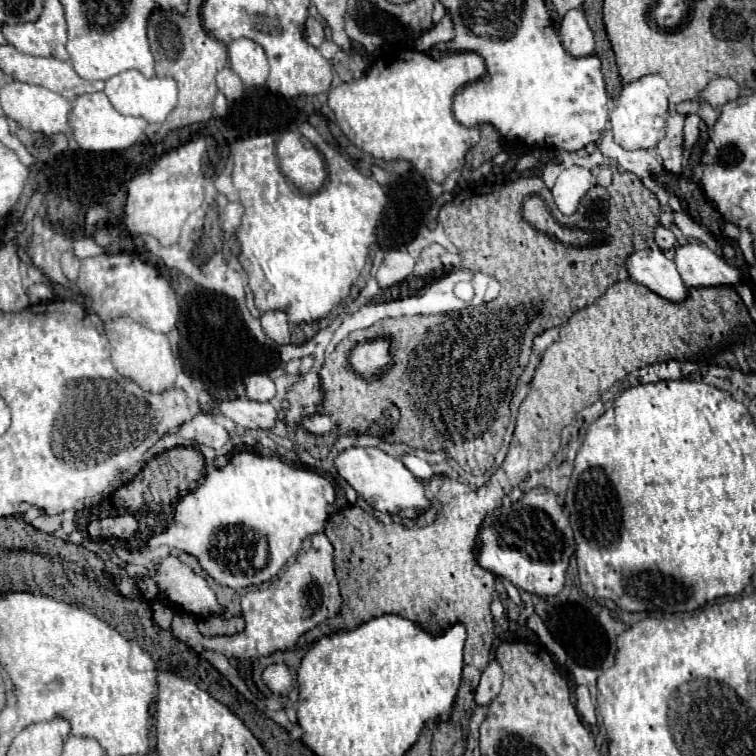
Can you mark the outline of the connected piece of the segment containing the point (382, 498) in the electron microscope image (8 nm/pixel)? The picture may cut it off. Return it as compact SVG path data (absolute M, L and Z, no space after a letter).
M348 447L334 459L338 475L346 479L350 487L356 489L364 501L376 511L396 513L400 517L416 517L428 509L428 499L424 495L424 485L414 477L400 459L384 453L378 447Z

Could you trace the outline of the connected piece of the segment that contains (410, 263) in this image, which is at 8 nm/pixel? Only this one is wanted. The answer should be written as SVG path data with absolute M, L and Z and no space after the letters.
M394 249L388 251L382 265L378 267L376 273L376 281L378 285L384 287L392 287L400 281L404 281L406 277L410 277L414 271L414 259L406 249Z

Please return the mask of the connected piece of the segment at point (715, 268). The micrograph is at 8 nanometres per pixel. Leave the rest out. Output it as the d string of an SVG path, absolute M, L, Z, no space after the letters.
M702 243L678 245L674 263L686 287L736 285L740 281L740 271Z

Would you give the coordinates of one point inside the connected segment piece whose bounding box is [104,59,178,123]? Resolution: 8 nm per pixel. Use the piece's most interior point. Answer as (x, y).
(153, 98)

